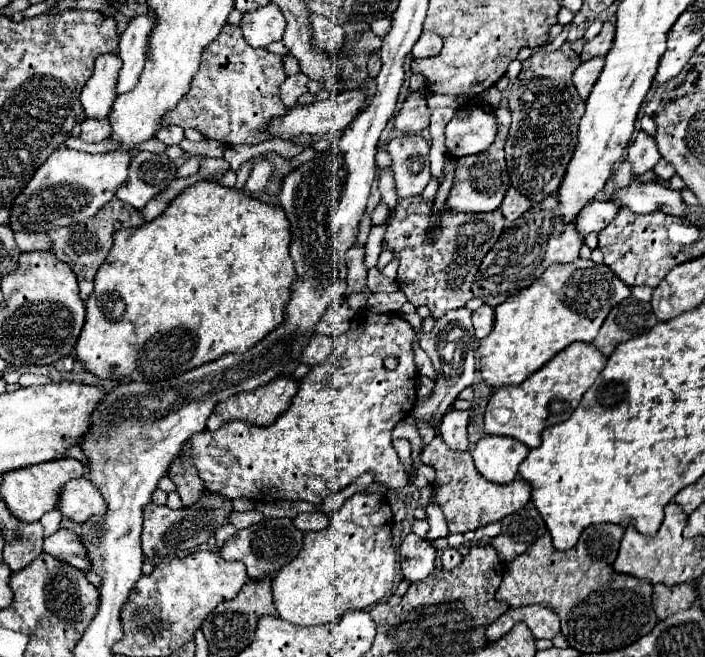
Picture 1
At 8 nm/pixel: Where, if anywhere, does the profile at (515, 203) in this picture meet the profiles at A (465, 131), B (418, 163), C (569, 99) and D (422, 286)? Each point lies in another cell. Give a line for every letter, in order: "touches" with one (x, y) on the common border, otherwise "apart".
A: apart
B: apart
C: touches (522, 194)
D: touches (503, 215)

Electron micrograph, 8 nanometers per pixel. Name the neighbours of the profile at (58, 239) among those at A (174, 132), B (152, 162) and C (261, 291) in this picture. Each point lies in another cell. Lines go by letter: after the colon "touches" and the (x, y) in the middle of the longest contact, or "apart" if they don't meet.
A: apart
B: touches (127, 203)
C: touches (108, 254)

